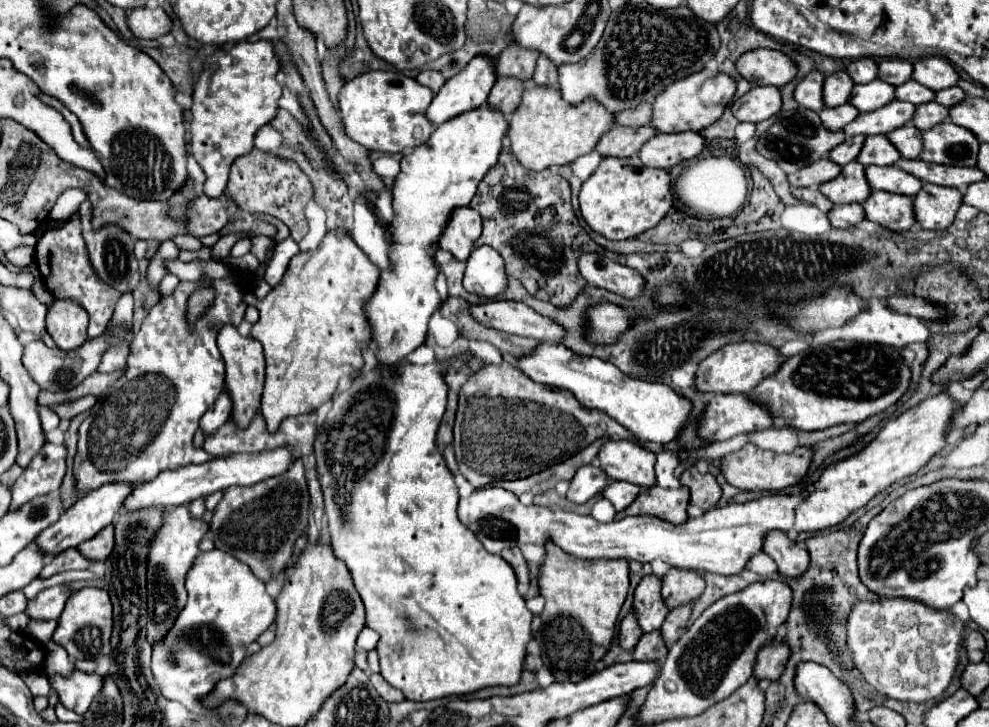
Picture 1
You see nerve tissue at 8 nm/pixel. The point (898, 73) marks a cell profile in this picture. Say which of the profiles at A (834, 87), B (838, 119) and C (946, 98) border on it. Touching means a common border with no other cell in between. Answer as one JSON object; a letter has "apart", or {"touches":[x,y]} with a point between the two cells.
{"A":"apart","B":"apart","C":"apart"}

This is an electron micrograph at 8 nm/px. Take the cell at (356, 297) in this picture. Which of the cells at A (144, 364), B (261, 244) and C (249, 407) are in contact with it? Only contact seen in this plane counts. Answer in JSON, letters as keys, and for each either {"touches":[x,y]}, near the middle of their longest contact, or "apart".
{"A":{"touches":[244,298]},"B":"apart","C":{"touches":[264,368]}}

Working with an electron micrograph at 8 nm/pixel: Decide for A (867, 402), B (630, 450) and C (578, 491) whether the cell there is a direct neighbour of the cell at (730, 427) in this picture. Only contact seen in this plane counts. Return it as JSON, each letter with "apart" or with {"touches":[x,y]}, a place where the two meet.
{"A":{"touches":[763,406]},"B":"apart","C":"apart"}

